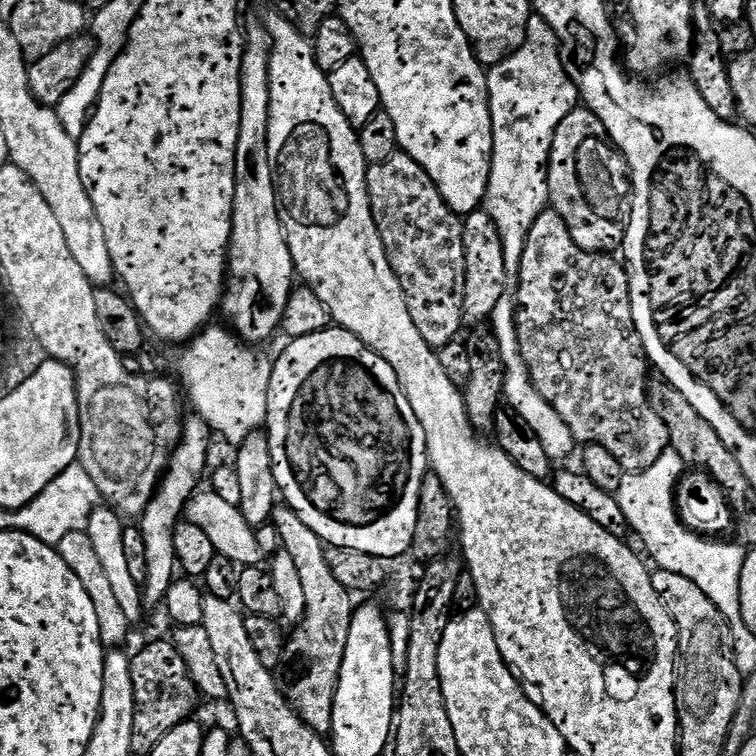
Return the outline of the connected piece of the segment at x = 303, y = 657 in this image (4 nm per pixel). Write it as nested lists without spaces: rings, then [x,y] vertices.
[[[278,506],[272,511],[270,522],[277,528],[283,551],[288,552],[290,558],[294,558],[298,575],[302,578],[302,590],[306,593],[304,617],[291,629],[292,632],[284,642],[284,653],[278,669],[278,683],[284,697],[288,699],[289,706],[300,715],[302,722],[306,722],[306,726],[310,726],[310,730],[328,734],[331,733],[334,722],[334,698],[338,690],[338,678],[342,674],[343,655],[346,653],[347,638],[354,611],[354,603],[352,604],[354,596],[330,572],[330,562],[326,562],[324,553],[326,547],[324,541],[318,538],[318,534],[314,534],[314,530],[310,530],[310,526],[306,526],[306,522],[302,522],[302,518],[298,518],[298,514],[293,508]]]

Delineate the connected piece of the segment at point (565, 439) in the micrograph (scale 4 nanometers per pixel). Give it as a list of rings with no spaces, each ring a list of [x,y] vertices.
[[[511,295],[504,296],[502,302],[498,302],[498,306],[494,306],[494,314],[490,318],[492,335],[498,338],[502,350],[504,400],[507,407],[509,404],[509,409],[512,412],[522,414],[523,420],[528,423],[530,430],[534,430],[534,434],[538,434],[542,446],[546,446],[546,454],[550,459],[553,462],[560,462],[560,460],[566,459],[575,448],[577,451],[578,442],[574,438],[574,434],[570,434],[570,426],[566,426],[566,422],[562,422],[558,410],[554,410],[554,406],[550,406],[550,402],[546,402],[546,398],[542,398],[542,394],[538,394],[538,390],[532,384],[530,370],[520,353],[520,339],[516,329],[516,306],[517,303]]]

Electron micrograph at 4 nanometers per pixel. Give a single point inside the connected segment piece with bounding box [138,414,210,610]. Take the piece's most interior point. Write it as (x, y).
(189, 460)

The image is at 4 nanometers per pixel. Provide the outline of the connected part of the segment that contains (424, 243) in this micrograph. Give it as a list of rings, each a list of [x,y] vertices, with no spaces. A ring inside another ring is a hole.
[[[405,152],[368,165],[368,193],[374,222],[390,266],[402,286],[410,318],[431,348],[442,349],[461,335],[466,298],[464,222],[446,206],[438,186]]]

